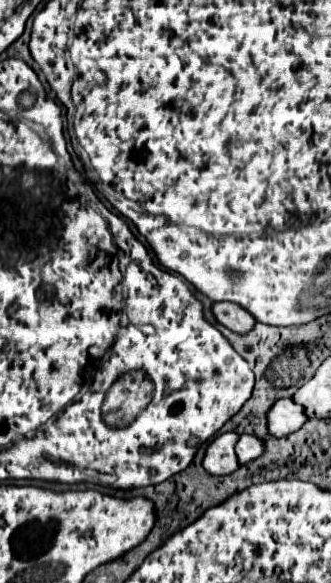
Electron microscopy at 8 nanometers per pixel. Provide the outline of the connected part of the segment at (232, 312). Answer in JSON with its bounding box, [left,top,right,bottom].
[213,303,257,335]

